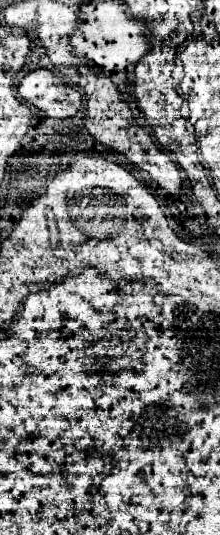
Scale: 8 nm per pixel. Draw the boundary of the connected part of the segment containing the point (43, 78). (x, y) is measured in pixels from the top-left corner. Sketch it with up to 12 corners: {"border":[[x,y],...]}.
{"border":[[46,68],[26,74],[20,94],[48,118],[82,110],[76,88]]}

